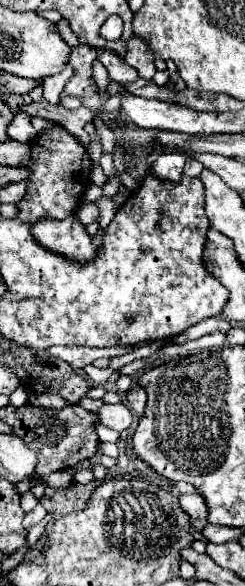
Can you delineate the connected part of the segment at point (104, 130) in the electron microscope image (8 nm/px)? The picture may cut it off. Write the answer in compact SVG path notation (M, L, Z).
M103 122L97 123L95 125L95 128L101 136L103 152L104 153L114 153L116 144L115 144L115 138L114 138L112 129L109 127L106 127L106 125L104 125Z

